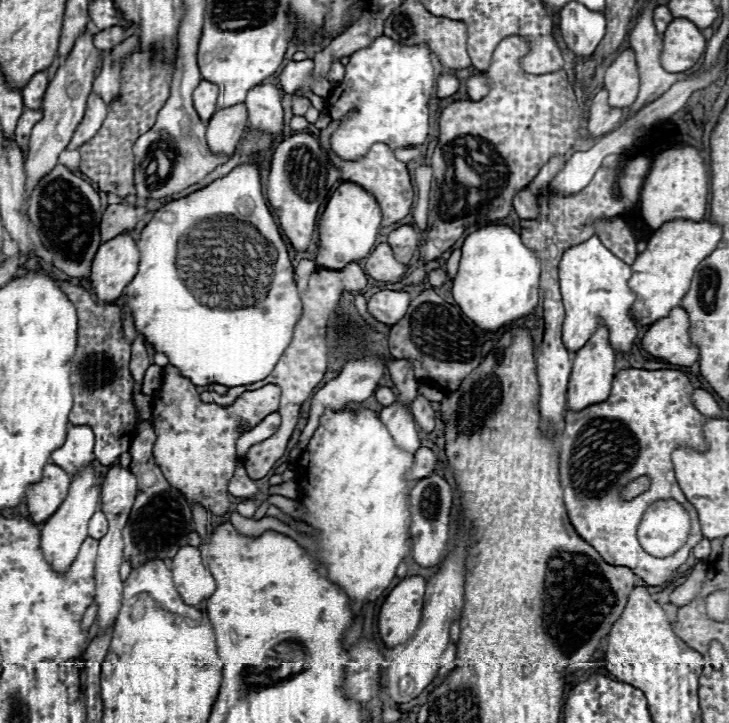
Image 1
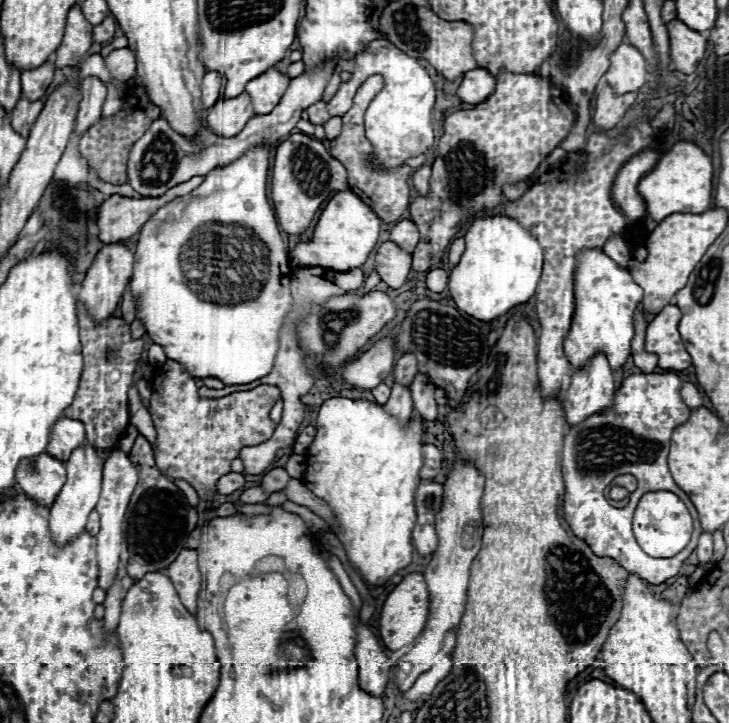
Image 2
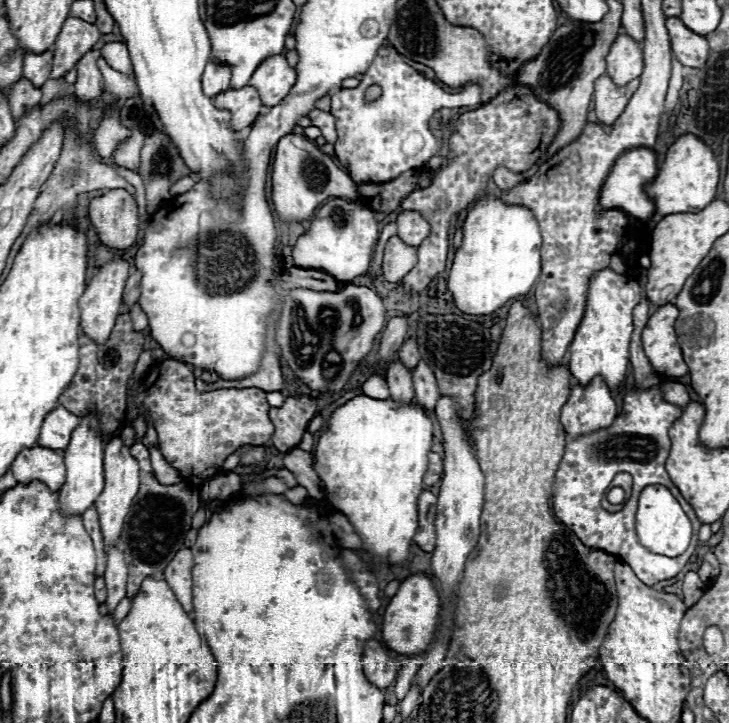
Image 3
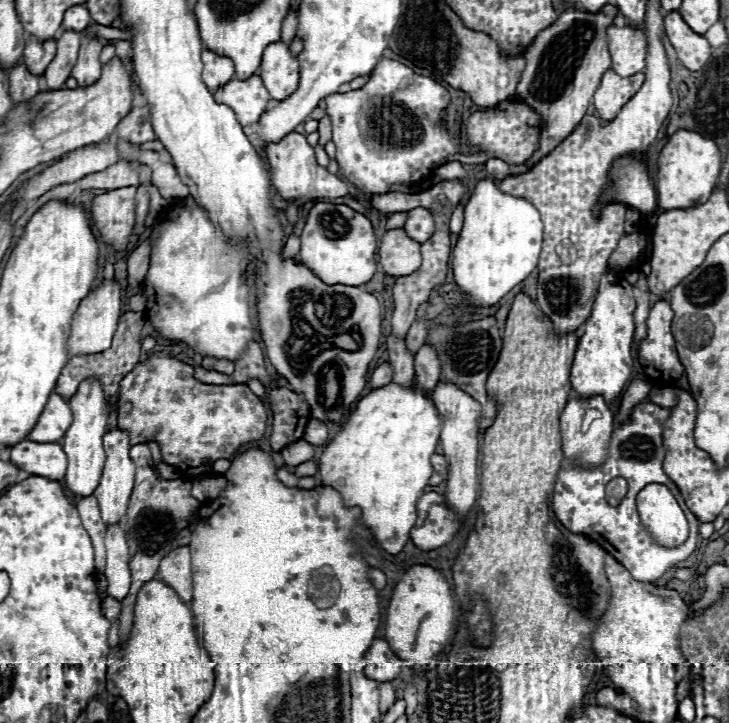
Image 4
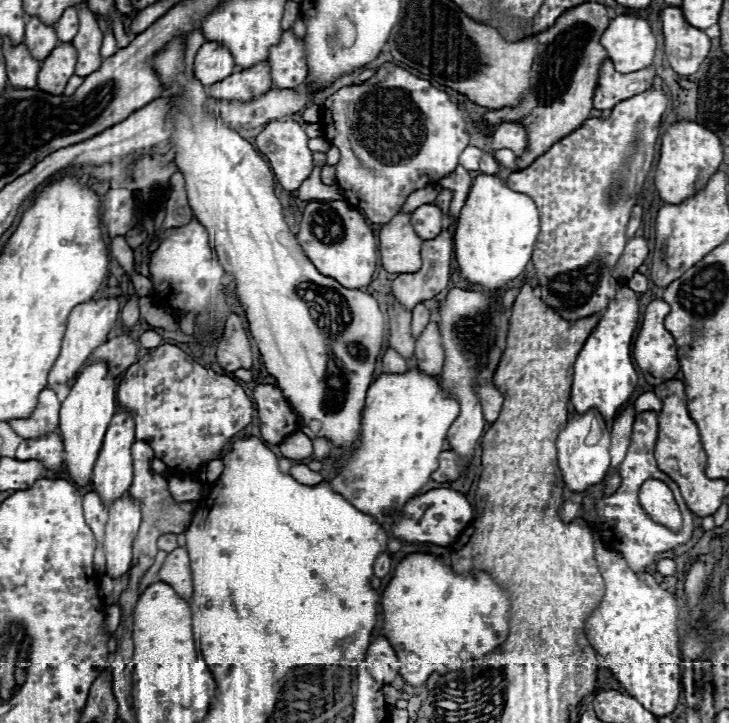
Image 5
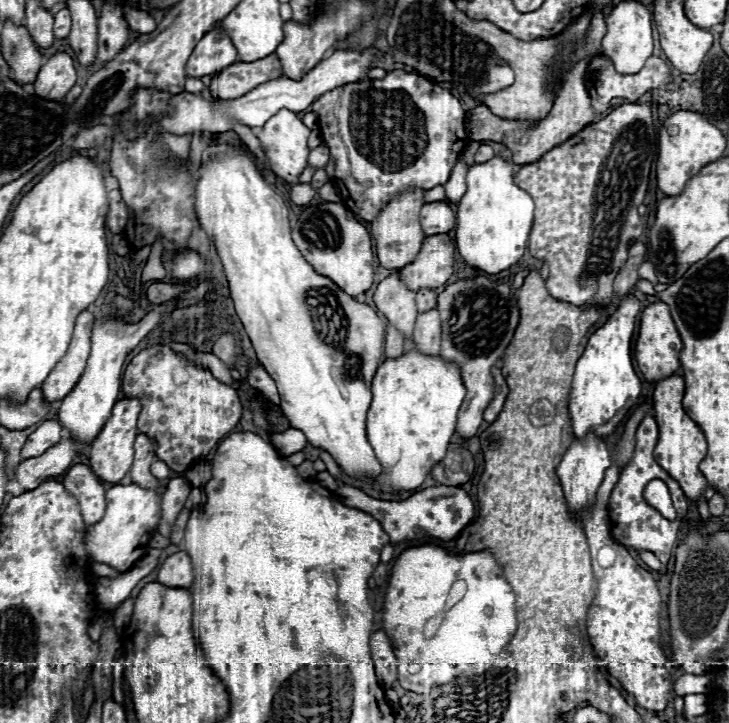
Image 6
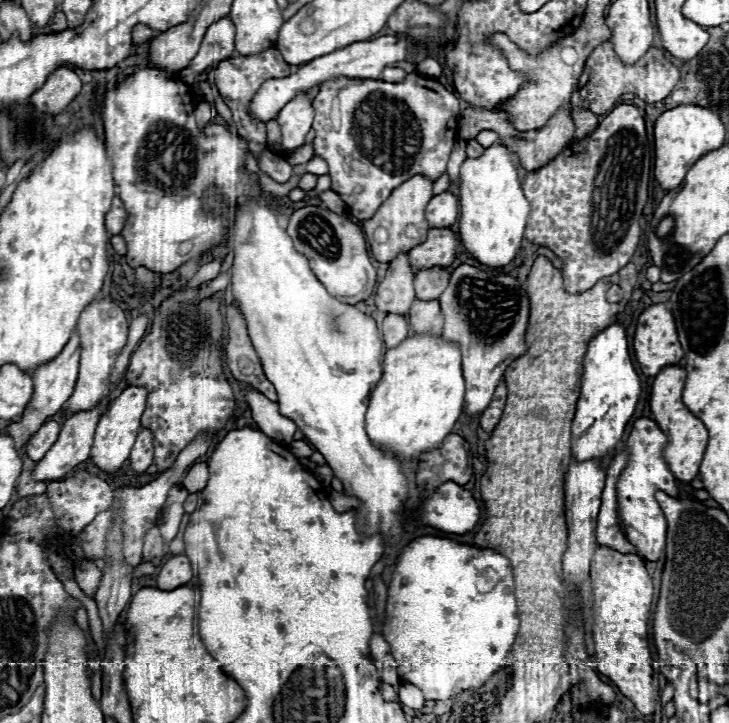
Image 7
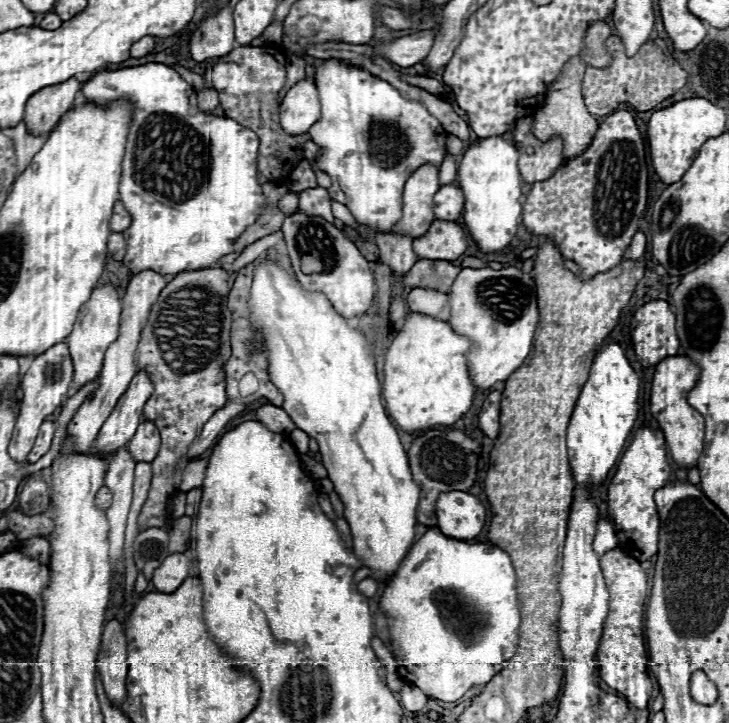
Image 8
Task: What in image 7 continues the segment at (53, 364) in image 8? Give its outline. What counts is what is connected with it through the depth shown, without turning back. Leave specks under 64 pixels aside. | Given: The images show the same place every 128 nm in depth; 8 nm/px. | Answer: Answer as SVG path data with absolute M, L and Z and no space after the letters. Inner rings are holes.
M74 334L56 358L48 360L48 364L40 364L40 368L34 368L30 372L32 382L34 382L32 400L28 402L28 408L24 410L24 416L20 416L18 422L8 426L8 432L16 440L16 450L20 450L24 444L28 444L28 440L38 432L38 428L46 422L46 418L56 414L62 408L62 404L72 396L74 384L76 384L76 378L78 378L78 362L80 362L80 338L78 338L78 334Z

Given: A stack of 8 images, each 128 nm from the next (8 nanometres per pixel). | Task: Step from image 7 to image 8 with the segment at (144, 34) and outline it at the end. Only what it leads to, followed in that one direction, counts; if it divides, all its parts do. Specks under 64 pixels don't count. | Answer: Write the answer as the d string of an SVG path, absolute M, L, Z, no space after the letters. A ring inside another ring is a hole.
M144 36L138 42L134 42L132 50L130 50L132 58L144 58L144 56L148 56L152 52L154 52L154 38L150 38L150 36Z

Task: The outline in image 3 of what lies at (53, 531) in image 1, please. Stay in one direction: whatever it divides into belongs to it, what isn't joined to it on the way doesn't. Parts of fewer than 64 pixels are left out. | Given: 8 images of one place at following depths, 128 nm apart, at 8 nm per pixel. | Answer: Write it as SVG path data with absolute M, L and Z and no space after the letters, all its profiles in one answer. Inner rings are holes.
M92 412L88 416L80 418L78 428L70 436L68 448L64 450L66 482L60 488L60 508L66 514L80 516L100 496L100 492L104 488L104 464L102 464L102 456L104 456L104 446L102 446L100 422L98 422L98 416Z

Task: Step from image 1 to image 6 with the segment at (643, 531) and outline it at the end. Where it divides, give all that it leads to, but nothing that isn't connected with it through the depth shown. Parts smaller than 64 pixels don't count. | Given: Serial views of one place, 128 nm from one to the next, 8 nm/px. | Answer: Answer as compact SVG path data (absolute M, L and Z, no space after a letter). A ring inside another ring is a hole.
M652 480L646 490L644 490L644 498L648 500L648 504L652 508L656 508L664 518L668 520L674 520L676 518L676 510L672 506L672 500L670 500L670 492L668 492L668 486L662 482L662 480Z

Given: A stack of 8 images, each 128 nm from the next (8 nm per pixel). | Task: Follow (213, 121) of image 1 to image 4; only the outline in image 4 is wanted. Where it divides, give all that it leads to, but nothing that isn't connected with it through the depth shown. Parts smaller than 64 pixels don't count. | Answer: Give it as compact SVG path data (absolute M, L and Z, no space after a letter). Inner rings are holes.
M258 74L250 76L248 80L232 78L214 92L214 98L216 102L230 106L242 126L256 122L266 112L266 104L270 102L268 90Z

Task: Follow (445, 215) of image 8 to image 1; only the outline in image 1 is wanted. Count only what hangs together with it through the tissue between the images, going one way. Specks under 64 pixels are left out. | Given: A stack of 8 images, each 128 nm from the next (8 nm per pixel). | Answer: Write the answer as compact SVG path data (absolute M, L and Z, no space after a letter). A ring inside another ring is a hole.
M404 224L388 236L388 244L392 246L396 260L402 264L408 264L418 248L418 230L410 224Z

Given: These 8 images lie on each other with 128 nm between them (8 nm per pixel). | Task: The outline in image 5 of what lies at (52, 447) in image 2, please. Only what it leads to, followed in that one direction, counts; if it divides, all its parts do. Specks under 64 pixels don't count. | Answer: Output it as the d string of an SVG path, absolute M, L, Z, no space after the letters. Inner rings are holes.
M46 388L44 392L40 392L38 404L30 418L10 420L8 424L22 438L36 438L46 432L58 430L58 410L60 410L60 400L56 398L56 392Z

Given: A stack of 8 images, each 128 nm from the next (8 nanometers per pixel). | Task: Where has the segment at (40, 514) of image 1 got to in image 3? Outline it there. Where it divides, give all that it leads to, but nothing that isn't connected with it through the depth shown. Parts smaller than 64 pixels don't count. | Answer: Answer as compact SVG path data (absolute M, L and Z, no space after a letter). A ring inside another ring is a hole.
M36 446L36 448L24 448L12 462L10 470L14 472L16 480L22 484L28 482L44 482L52 492L60 490L64 484L64 458L60 450Z

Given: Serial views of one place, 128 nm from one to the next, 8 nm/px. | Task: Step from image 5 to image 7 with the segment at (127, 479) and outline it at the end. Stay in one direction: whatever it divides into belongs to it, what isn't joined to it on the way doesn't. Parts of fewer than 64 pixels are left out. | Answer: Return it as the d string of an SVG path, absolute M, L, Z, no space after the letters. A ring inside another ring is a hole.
M128 386L114 402L110 402L106 414L98 422L96 438L94 438L94 446L92 446L92 454L90 454L92 462L98 468L102 468L106 472L118 472L122 468L122 464L128 460L136 434L140 430L140 416L146 406L146 396L148 396L148 392L144 388Z

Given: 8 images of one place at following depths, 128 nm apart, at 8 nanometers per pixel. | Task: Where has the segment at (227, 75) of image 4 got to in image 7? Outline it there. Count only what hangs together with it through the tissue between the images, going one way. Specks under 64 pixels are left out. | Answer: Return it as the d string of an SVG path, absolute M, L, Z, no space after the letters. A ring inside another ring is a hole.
M220 18L214 22L200 44L198 54L192 58L190 66L180 72L180 80L188 86L194 84L194 76L206 68L214 68L222 60L228 60L234 54L234 24L230 18Z

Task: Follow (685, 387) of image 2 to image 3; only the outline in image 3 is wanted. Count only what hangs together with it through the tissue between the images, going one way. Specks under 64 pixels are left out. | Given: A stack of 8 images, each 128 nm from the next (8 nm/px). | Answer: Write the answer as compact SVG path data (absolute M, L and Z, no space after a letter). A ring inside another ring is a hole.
M666 382L660 386L662 394L664 394L664 400L670 402L670 404L676 404L676 406L686 406L690 402L690 396L686 392L686 388L678 382Z

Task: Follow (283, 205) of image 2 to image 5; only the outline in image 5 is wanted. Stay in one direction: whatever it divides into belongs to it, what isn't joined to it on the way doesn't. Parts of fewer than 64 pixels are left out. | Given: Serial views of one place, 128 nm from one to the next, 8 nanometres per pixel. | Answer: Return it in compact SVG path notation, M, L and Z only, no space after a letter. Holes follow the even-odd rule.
M270 120L256 136L256 148L260 154L266 156L268 164L274 170L274 176L288 192L298 190L298 186L312 172L312 152L308 150L308 136L304 134L304 124L298 124L294 120Z

